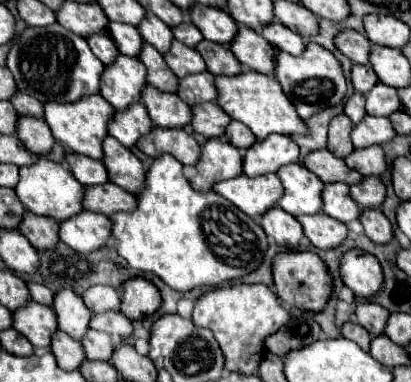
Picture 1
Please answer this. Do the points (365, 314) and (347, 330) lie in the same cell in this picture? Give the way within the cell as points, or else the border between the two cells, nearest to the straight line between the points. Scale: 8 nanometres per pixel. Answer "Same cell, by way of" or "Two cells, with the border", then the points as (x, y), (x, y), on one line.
Two cells, with the border (353, 319), (355, 321), (358, 321), (358, 324), (361, 324), (371, 334), (371, 337), (373, 339)

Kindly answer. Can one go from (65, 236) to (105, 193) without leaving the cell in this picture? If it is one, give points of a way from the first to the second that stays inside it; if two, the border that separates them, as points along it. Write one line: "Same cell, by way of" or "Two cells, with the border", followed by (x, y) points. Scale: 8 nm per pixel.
Two cells, with the border (85, 209), (89, 210), (90, 212), (104, 214), (104, 216), (108, 216), (108, 218), (111, 218)

